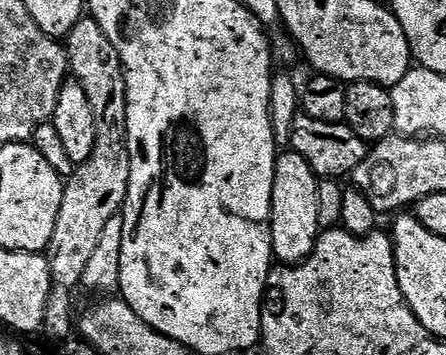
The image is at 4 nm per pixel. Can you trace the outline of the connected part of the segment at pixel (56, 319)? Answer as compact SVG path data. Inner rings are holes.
M86 16L71 28L64 43L69 56L69 74L87 92L91 103L91 116L95 116L95 148L85 162L74 169L73 175L65 182L63 204L59 204L59 216L55 216L55 232L43 251L53 287L47 300L43 334L57 338L60 334L74 333L75 314L70 307L73 298L69 293L84 283L87 264L91 260L103 228L111 221L111 216L121 214L129 200L129 181L131 180L131 156L127 140L127 84L125 70L115 52L115 44L107 40L103 28L92 18Z

